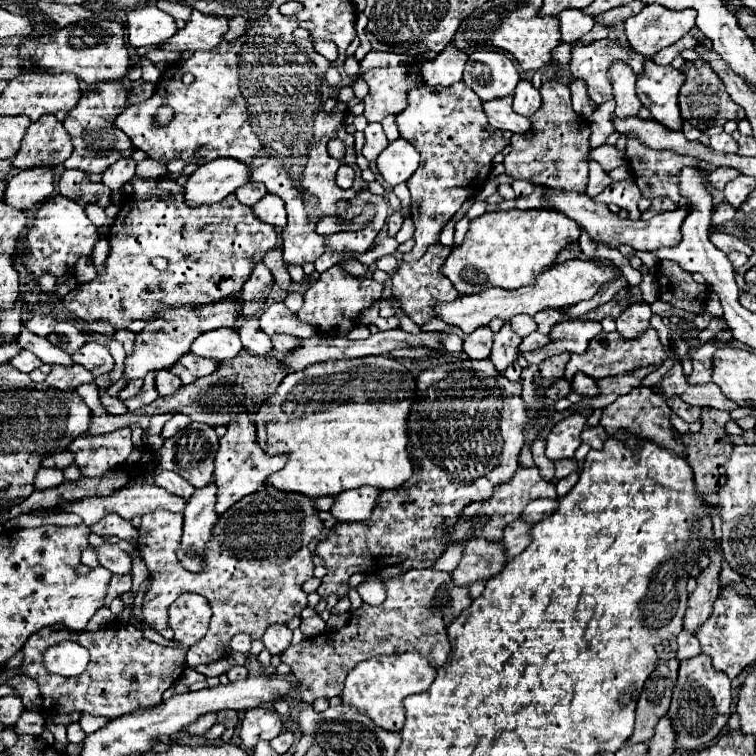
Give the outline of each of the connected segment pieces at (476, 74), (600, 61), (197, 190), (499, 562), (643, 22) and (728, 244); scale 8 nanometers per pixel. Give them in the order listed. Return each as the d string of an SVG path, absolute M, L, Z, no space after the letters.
M475 51L465 65L463 81L481 101L491 101L515 93L521 81L513 61L499 51Z
M603 39L593 41L589 45L581 45L579 41L573 43L569 71L575 77L581 77L589 87L589 97L595 105L613 99L609 69L615 61L629 61L631 51L623 49L615 41Z
M215 159L201 165L185 183L185 201L191 207L223 201L249 179L249 169L237 159Z
M473 537L465 545L465 553L457 569L453 571L455 585L473 585L475 581L487 581L501 573L507 563L503 543L487 541L485 537Z
M647 5L641 13L637 13L625 21L625 35L627 35L627 41L633 51L641 53L643 57L653 57L663 47L669 47L675 41L679 41L683 35L687 35L695 27L695 17L697 17L697 13L693 9L671 11L663 5Z
M711 233L711 241L715 241L715 247L717 249L723 249L723 253L731 253L731 251L741 251L745 253L747 257L753 255L753 249L749 245L745 245L741 239L737 237L731 237L727 233Z

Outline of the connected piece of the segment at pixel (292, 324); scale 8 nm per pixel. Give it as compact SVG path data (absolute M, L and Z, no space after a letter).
M273 303L267 307L267 311L259 317L261 329L267 335L275 335L275 333L287 333L287 335L295 335L295 337L313 337L317 331L299 321L299 317L295 313L291 313L283 303Z

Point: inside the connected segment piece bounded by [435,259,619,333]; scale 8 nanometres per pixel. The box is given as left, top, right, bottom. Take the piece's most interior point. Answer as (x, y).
(572, 281)

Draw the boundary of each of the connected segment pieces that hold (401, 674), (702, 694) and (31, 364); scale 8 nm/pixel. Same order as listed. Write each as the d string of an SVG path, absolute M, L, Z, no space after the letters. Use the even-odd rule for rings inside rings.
M415 649L405 651L401 655L377 655L363 663L359 663L345 681L343 689L343 703L357 707L359 711L367 713L379 727L387 731L401 731L405 723L405 709L403 699L413 693L427 691L433 683L437 671L429 665L429 661Z
M705 653L683 659L679 667L679 679L673 689L669 717L677 731L677 747L697 751L711 745L725 729L731 713L731 681L723 671L715 671L711 657Z
M23 349L17 357L13 357L13 359L9 361L9 365L13 365L15 369L19 369L19 371L23 371L23 373L31 373L33 369L41 367L43 363L41 363L41 359L35 357L31 351L25 351L25 349Z

